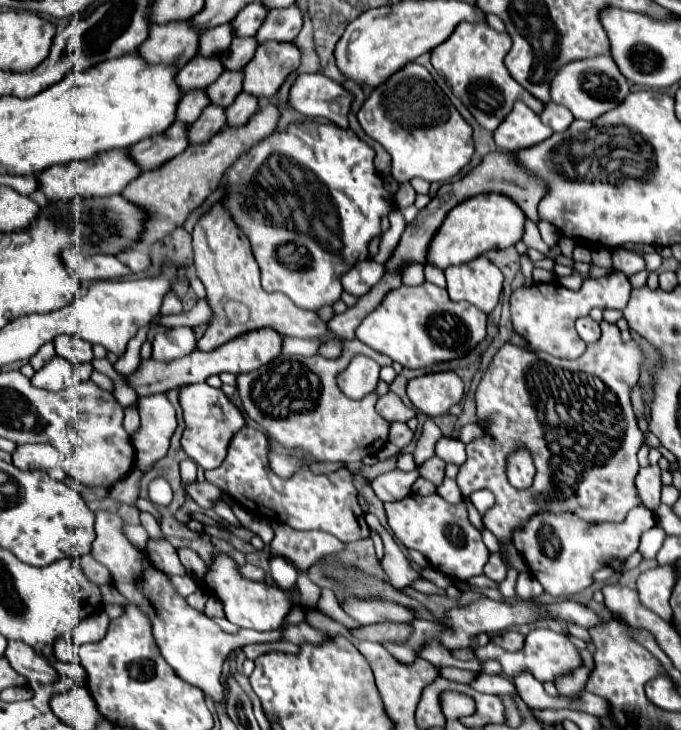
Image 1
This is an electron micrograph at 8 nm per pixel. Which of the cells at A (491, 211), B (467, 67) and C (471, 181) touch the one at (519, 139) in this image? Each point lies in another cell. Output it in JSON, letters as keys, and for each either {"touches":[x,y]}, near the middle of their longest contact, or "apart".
{"A":"apart","B":{"touches":[512,108]},"C":{"touches":[504,151]}}

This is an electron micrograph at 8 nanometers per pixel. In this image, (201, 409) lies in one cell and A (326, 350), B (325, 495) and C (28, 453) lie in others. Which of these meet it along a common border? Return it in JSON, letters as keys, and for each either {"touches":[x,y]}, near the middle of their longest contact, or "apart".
{"A":"apart","B":{"touches":[227,449]},"C":"apart"}

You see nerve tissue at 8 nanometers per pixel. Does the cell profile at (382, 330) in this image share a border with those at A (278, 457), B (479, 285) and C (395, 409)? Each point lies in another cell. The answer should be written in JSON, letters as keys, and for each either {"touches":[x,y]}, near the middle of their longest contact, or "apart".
{"A":{"touches":[374,349]},"B":{"touches":[464,301]},"C":"apart"}

